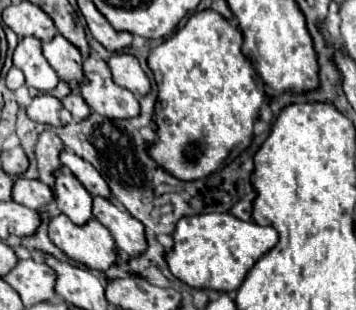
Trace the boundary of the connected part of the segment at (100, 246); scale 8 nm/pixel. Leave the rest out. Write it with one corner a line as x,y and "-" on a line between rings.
60,214
50,220
48,236
68,258
90,270
106,272
118,260
118,248
112,234
96,218
84,226
76,226
70,218

